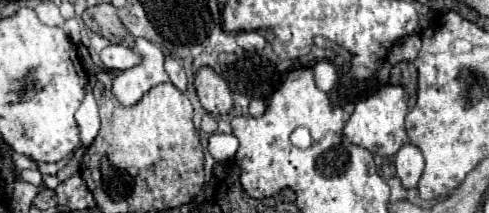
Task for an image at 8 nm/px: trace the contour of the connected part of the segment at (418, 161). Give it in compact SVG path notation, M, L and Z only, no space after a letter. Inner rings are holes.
M408 142L400 148L400 152L394 158L396 162L396 172L398 178L402 180L404 188L416 188L422 170L424 170L424 156L420 152L420 148L416 148L416 144Z

